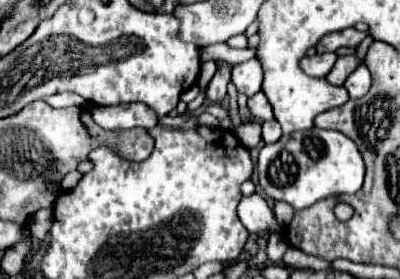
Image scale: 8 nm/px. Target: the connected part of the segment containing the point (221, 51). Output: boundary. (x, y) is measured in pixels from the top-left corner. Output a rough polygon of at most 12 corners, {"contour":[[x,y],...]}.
{"contour":[[226,43],[200,49],[202,62],[221,59],[232,66],[255,57],[254,48]]}

